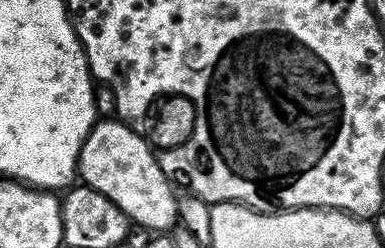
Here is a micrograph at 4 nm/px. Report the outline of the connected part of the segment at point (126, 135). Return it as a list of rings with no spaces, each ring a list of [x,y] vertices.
[[[101,119],[94,124],[93,130],[89,132],[81,148],[77,160],[77,172],[86,186],[112,202],[134,226],[137,224],[145,229],[153,229],[149,231],[169,231],[172,225],[178,224],[178,194],[173,193],[174,186],[161,169],[161,164],[157,161],[157,153],[149,150],[148,143],[135,130],[128,129],[123,122]]]

